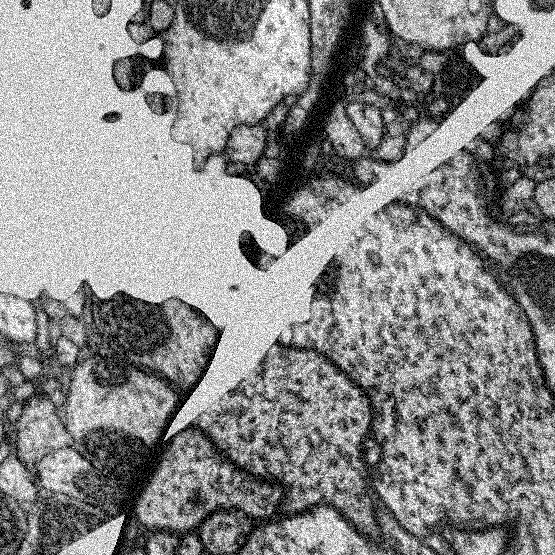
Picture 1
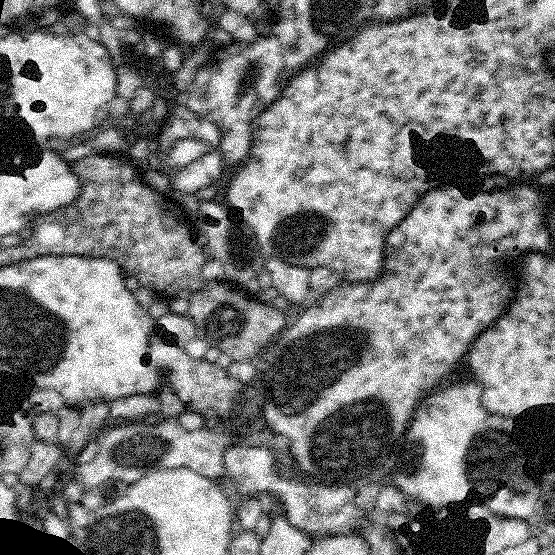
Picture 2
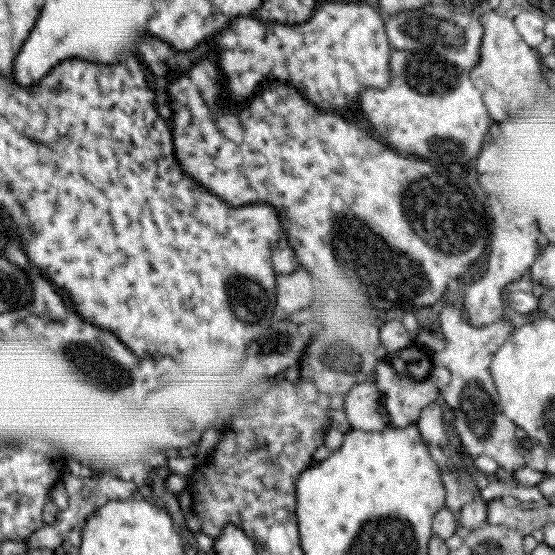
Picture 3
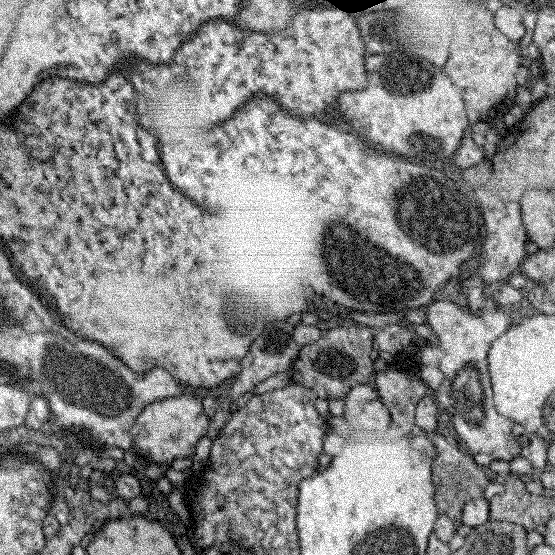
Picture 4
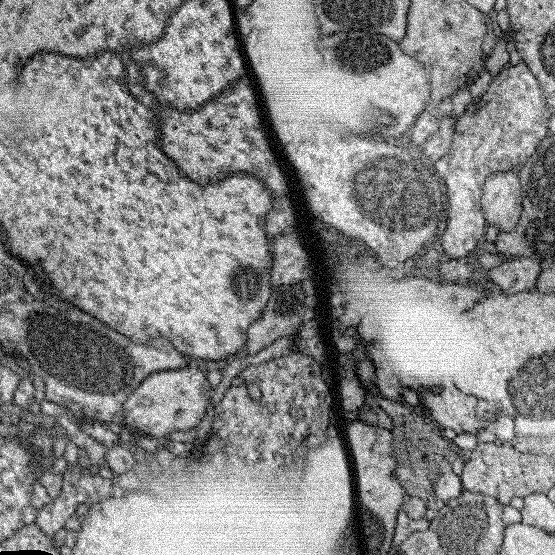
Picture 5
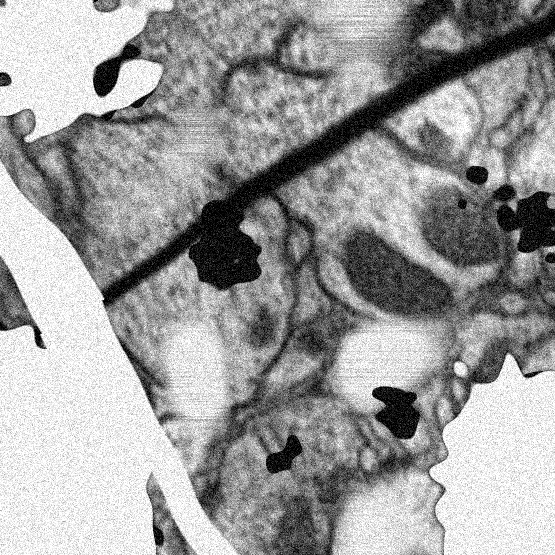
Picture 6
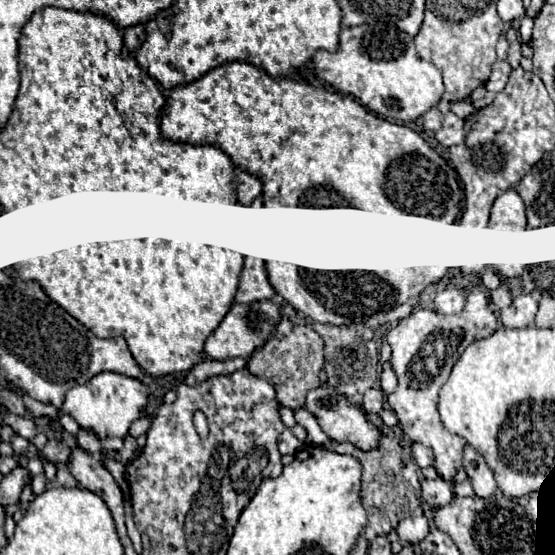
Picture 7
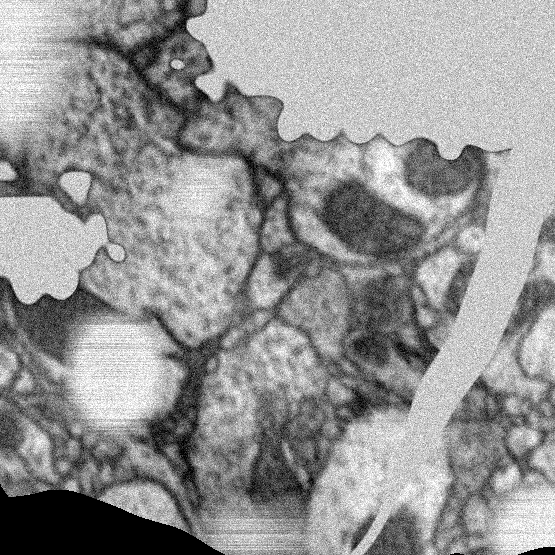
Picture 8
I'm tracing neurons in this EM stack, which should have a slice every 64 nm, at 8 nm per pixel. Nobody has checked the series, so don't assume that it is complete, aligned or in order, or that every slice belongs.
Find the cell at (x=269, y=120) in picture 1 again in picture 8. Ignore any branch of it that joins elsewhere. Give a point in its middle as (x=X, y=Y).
(x=339, y=394)

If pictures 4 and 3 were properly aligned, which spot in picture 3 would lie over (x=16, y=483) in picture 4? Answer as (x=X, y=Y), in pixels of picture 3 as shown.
(x=18, y=465)

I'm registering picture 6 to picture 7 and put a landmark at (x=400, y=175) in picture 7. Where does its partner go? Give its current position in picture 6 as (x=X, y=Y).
(x=447, y=224)

